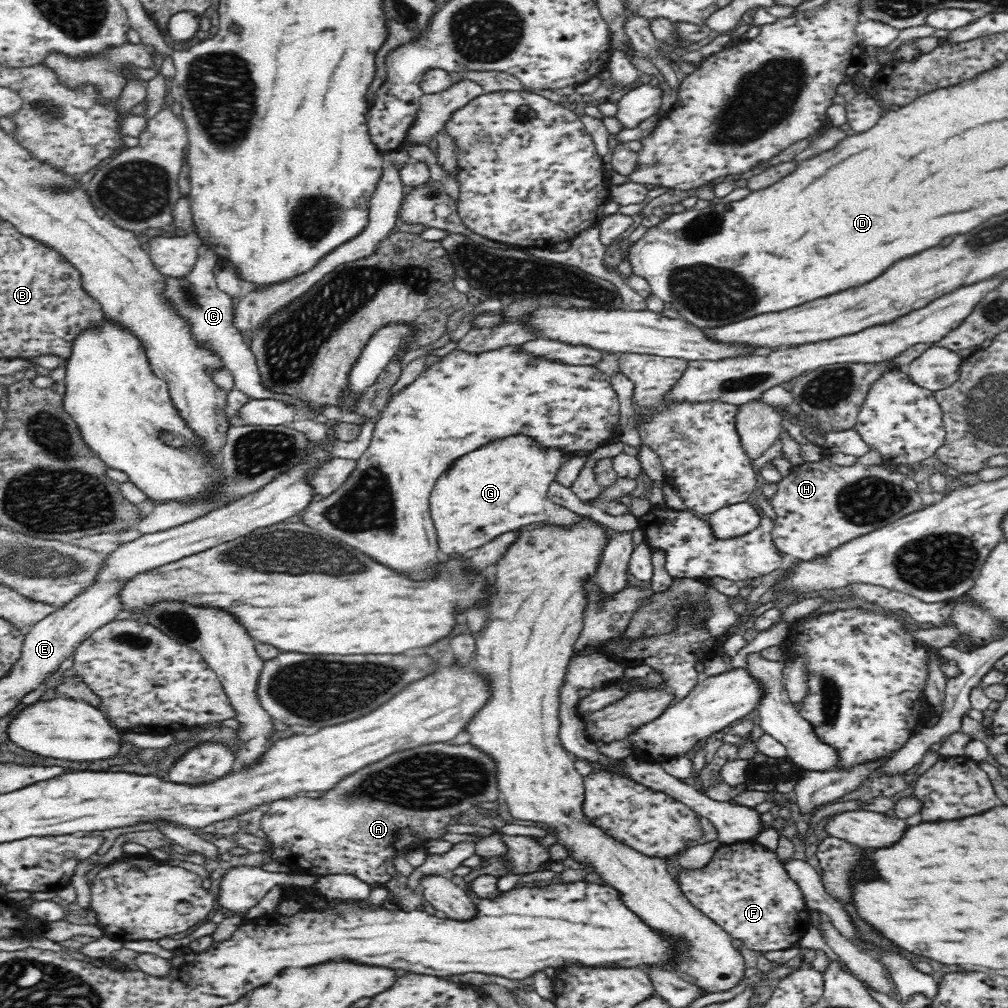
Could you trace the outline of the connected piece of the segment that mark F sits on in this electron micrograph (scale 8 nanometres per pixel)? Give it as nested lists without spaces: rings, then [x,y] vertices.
[[[740,842],[726,846],[721,844],[714,860],[704,870],[678,870],[677,882],[684,896],[709,919],[719,924],[736,944],[762,953],[786,950],[802,940],[810,928],[810,908],[806,906],[803,892],[788,874],[784,864],[772,852],[757,842]]]

